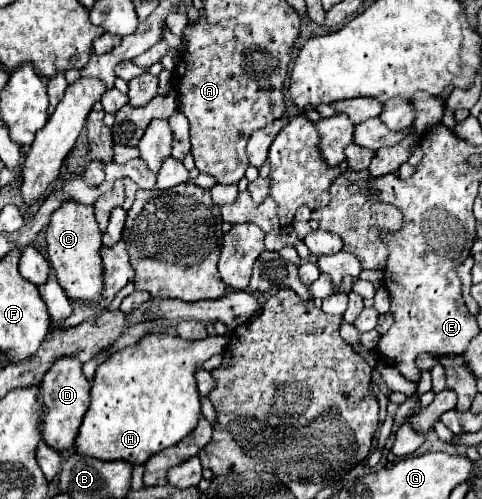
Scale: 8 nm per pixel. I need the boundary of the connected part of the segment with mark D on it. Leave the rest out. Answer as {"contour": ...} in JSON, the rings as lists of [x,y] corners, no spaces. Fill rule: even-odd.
{"contour":[[[61,356],[53,362],[49,372],[41,382],[41,396],[45,400],[45,416],[43,416],[43,438],[55,450],[65,450],[73,446],[81,420],[89,408],[89,390],[91,382],[85,378],[81,370],[81,362],[75,356]]]}

